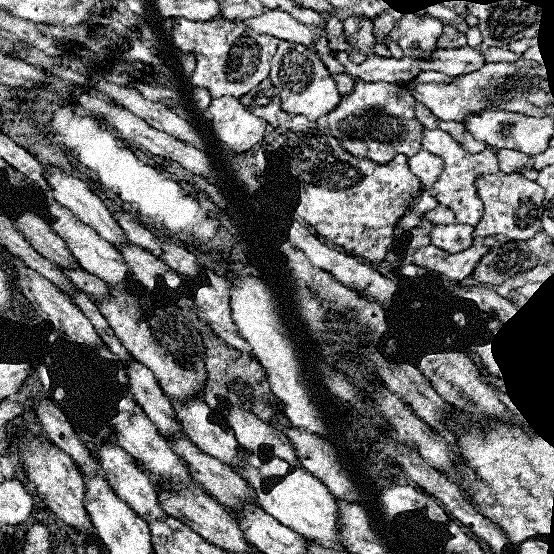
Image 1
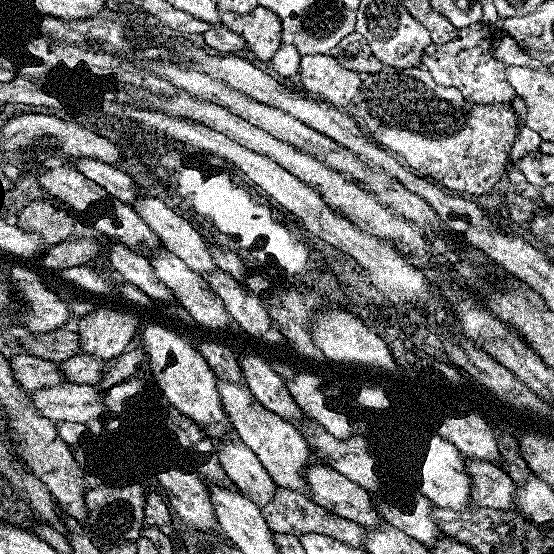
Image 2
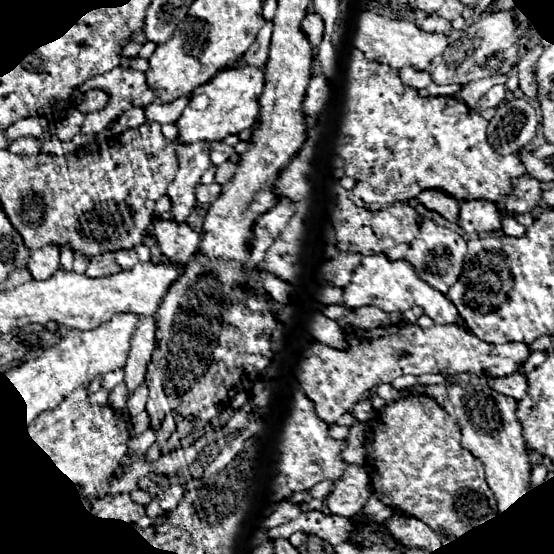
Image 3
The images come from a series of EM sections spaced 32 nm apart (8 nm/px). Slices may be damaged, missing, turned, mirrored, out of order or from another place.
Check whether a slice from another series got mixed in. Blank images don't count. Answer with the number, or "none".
3

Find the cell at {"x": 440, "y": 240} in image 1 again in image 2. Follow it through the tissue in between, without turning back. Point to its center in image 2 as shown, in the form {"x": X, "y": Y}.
{"x": 540, "y": 170}

